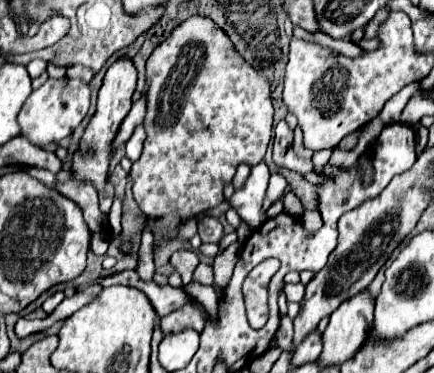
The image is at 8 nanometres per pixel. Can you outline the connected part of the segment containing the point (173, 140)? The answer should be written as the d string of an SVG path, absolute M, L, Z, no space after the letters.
M190 17L154 49L146 65L148 113L144 119L146 141L140 159L132 165L132 193L146 217L158 219L176 211L182 219L196 217L224 201L222 187L232 181L238 163L254 167L264 159L272 135L272 101L268 79L250 67L222 29L210 19Z

